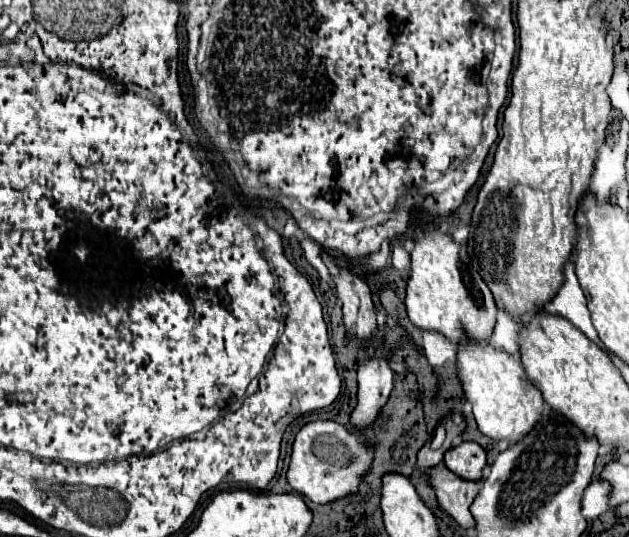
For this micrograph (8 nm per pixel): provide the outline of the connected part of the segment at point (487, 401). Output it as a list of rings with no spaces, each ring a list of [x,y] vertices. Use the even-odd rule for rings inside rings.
[[[462,341],[458,345],[458,377],[462,381],[464,395],[472,403],[478,429],[486,437],[514,445],[524,441],[542,419],[544,397],[528,381],[522,363],[514,355],[496,351],[490,343]]]

